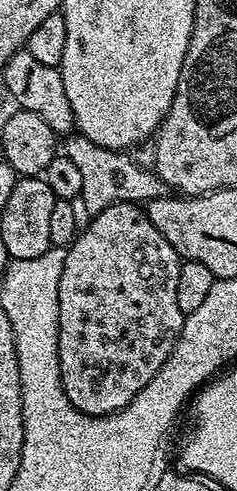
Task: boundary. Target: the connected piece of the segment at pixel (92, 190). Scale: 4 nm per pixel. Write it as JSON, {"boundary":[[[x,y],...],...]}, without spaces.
{"boundary":[[[73,133],[63,140],[62,151],[81,172],[80,203],[82,207],[84,205],[89,216],[98,214],[112,204],[137,202],[138,191],[144,195],[145,200],[165,199],[169,196],[169,187],[153,170],[148,169],[138,178],[138,165],[127,152],[106,149],[79,133]]]}

